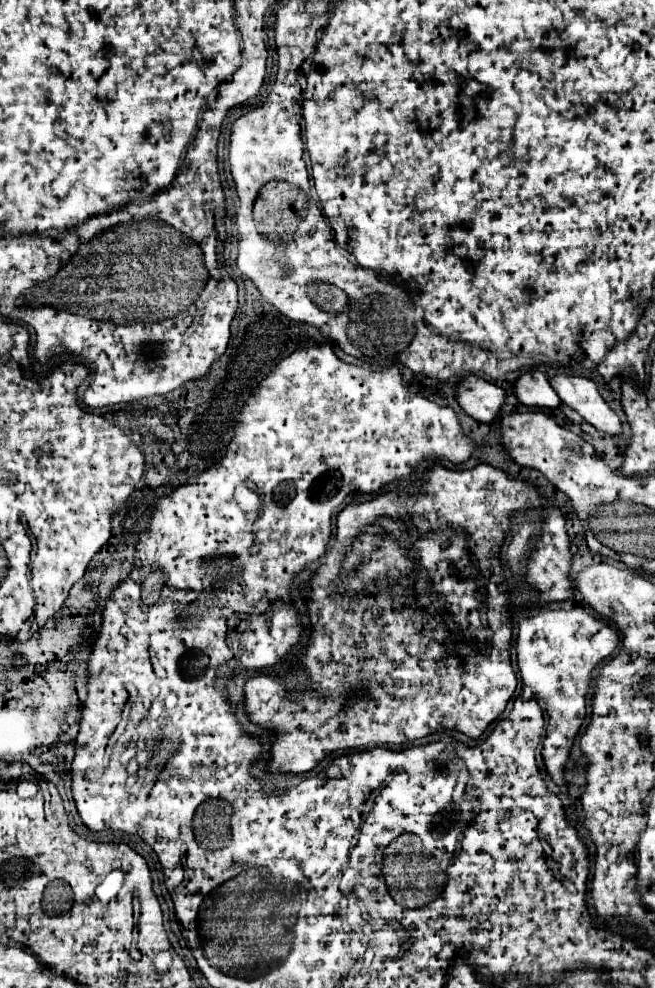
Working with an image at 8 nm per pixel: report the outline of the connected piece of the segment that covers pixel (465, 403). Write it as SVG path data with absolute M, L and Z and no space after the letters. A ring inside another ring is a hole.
M468 375L460 381L456 399L460 407L480 423L492 423L498 419L502 405L506 403L506 391L482 377Z

